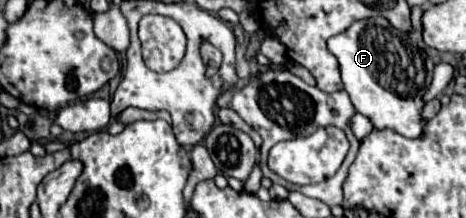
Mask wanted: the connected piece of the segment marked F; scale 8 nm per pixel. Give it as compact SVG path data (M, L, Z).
M375 16L375 18L359 20L349 30L329 38L327 48L339 60L345 90L351 96L351 102L353 102L357 112L365 114L373 122L375 128L393 128L407 138L417 138L421 134L421 128L423 128L423 118L421 118L423 94L427 92L427 88L433 80L433 66L435 64L427 56L427 52L419 44L413 42L413 34L393 28L387 22L387 18L383 18L383 16Z

